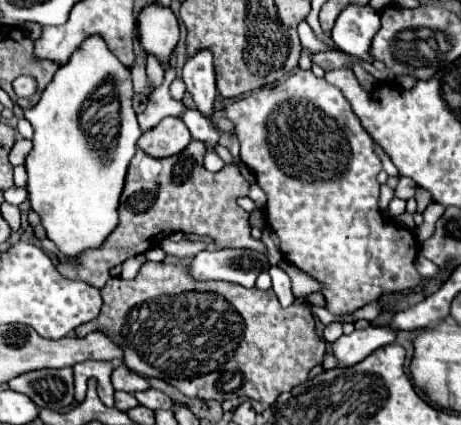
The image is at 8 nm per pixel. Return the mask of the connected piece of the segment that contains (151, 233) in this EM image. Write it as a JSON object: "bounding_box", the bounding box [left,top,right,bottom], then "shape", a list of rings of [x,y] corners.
{"bounding_box":[57,141,267,289],"shape":[[[191,141],[187,149],[171,157],[151,157],[137,149],[131,165],[127,169],[125,187],[119,201],[119,225],[97,249],[87,249],[75,263],[61,261],[57,269],[69,279],[87,281],[93,287],[101,289],[109,279],[109,269],[121,265],[129,257],[141,255],[151,247],[157,247],[165,237],[183,231],[185,235],[209,235],[215,239],[219,249],[223,247],[245,247],[259,253],[267,253],[263,242],[251,236],[249,213],[243,211],[235,199],[247,195],[249,183],[239,171],[239,163],[225,165],[219,173],[209,173],[203,165],[205,145],[201,141]]]}

